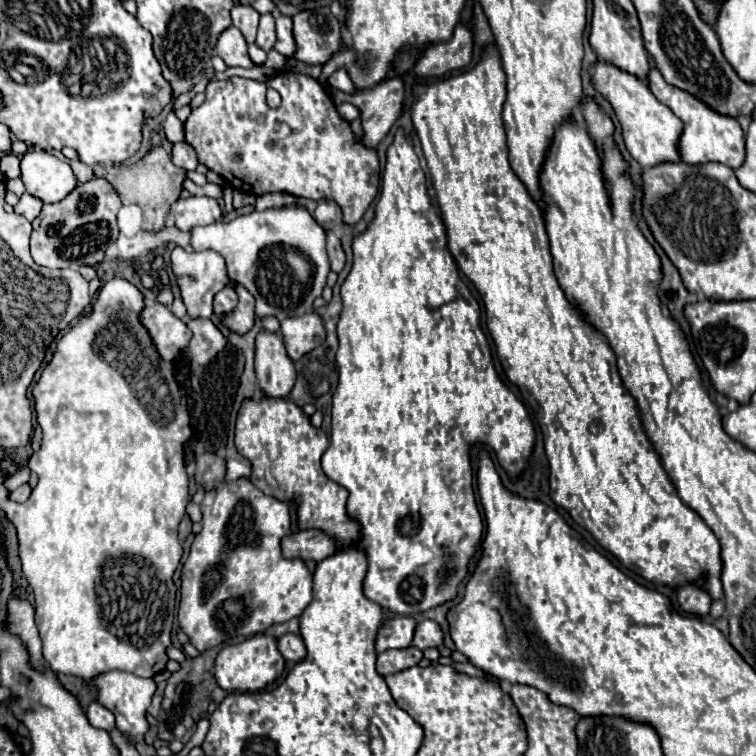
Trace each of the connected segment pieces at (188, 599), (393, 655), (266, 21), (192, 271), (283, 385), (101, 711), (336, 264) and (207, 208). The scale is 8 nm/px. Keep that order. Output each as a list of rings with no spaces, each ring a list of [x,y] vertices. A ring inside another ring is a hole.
[[[248,478],[224,482],[216,490],[212,506],[202,508],[202,532],[194,538],[188,560],[182,566],[182,588],[178,624],[196,650],[220,646],[234,636],[254,636],[266,632],[272,624],[288,622],[304,612],[312,600],[312,572],[302,560],[286,560],[280,554],[280,538],[292,532],[290,506],[266,496],[252,486]]]
[[[408,646],[402,650],[386,650],[386,652],[378,654],[376,670],[380,676],[390,676],[390,674],[416,666],[420,660],[422,660],[422,652],[414,646]]]
[[[264,14],[260,18],[260,28],[258,28],[258,38],[256,44],[258,48],[262,48],[264,52],[270,52],[274,48],[276,42],[276,32],[274,32],[274,16],[272,14]]]
[[[176,246],[172,250],[172,268],[174,268],[174,274],[178,276],[178,284],[180,284],[180,290],[182,290],[182,300],[188,308],[188,316],[190,318],[198,318],[198,316],[210,318],[212,316],[212,298],[214,298],[214,294],[230,282],[224,258],[214,250],[186,252],[184,248]]]
[[[262,330],[256,336],[256,378],[260,390],[268,396],[284,398],[294,386],[296,370],[294,362],[286,354],[286,346],[280,334]]]
[[[92,702],[88,708],[86,708],[86,716],[90,720],[90,724],[94,728],[102,728],[102,730],[112,730],[114,728],[114,716],[110,710],[106,710],[104,706]]]
[[[328,232],[326,236],[328,236],[326,242],[328,242],[328,258],[330,258],[330,266],[332,266],[334,272],[340,272],[340,270],[344,268],[344,264],[346,264],[346,254],[344,254],[342,244],[340,244],[340,240],[338,240],[338,236],[336,236],[334,232]]]
[[[190,196],[186,200],[176,200],[172,204],[174,224],[182,232],[190,232],[196,226],[212,224],[222,220],[222,210],[214,198],[208,196]]]

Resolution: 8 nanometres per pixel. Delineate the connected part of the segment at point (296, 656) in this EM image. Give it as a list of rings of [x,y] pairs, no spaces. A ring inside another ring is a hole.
[[[290,632],[278,636],[278,650],[288,662],[298,662],[302,660],[302,656],[306,656],[306,646],[302,644],[302,638]]]

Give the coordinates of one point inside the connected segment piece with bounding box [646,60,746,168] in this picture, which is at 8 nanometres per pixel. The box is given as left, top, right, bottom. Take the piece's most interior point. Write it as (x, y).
(708, 136)

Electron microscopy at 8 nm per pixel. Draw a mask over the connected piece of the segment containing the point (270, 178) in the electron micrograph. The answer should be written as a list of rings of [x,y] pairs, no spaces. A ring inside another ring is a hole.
[[[280,72],[276,74],[274,78],[266,80],[266,82],[256,82],[256,80],[248,80],[248,78],[238,78],[238,76],[232,76],[228,80],[222,80],[222,82],[210,82],[206,86],[206,100],[204,104],[200,104],[198,108],[192,110],[192,114],[188,116],[188,120],[184,122],[184,130],[186,130],[186,142],[196,150],[198,154],[198,160],[200,164],[206,164],[208,170],[214,170],[216,174],[220,174],[228,184],[232,184],[236,190],[244,190],[248,194],[254,194],[254,196],[262,196],[262,194],[268,194],[268,192],[286,192],[286,194],[292,194],[292,196],[298,196],[298,198],[312,198],[312,200],[322,200],[322,198],[332,198],[340,210],[342,210],[342,222],[352,226],[356,222],[362,220],[364,212],[368,210],[368,206],[372,204],[374,196],[378,194],[378,184],[380,184],[380,162],[378,162],[378,154],[374,148],[368,148],[364,146],[362,140],[356,140],[350,124],[340,118],[336,114],[336,106],[334,102],[330,100],[326,88],[312,76],[306,76],[306,74],[296,74],[296,72]],[[268,88],[274,88],[278,90],[278,94],[282,96],[282,104],[280,108],[272,110],[266,106],[266,90]]]

